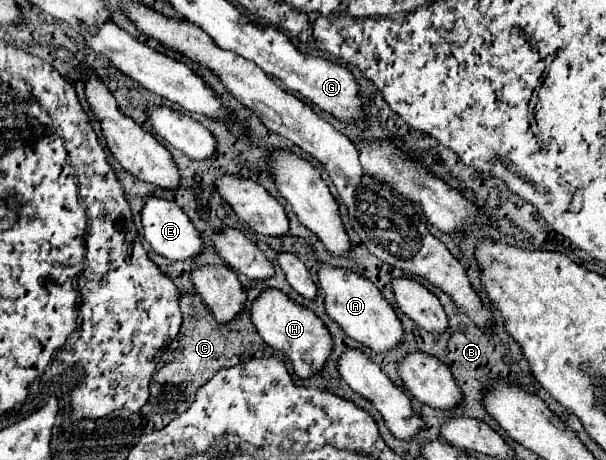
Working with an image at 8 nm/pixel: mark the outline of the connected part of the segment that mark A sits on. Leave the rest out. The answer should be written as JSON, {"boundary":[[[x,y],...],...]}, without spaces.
{"boundary":[[[319,262],[319,284],[325,292],[325,310],[327,314],[345,330],[345,334],[359,344],[371,348],[373,352],[389,352],[395,346],[399,346],[405,338],[403,324],[397,318],[393,306],[383,298],[383,294],[377,290],[377,286],[369,280],[365,280],[359,274],[351,276],[345,270],[331,268],[323,262]]]}

